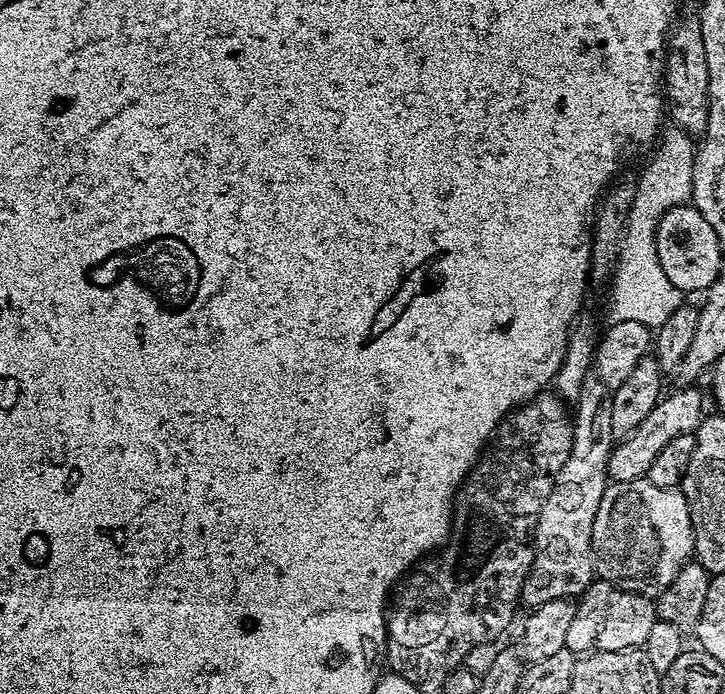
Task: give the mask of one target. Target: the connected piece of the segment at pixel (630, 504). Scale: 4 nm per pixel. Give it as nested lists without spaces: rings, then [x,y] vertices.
[[[647,478],[609,483],[592,531],[592,563],[599,579],[655,598],[678,578],[678,570],[693,559],[695,550],[690,510],[679,488],[654,486]]]

